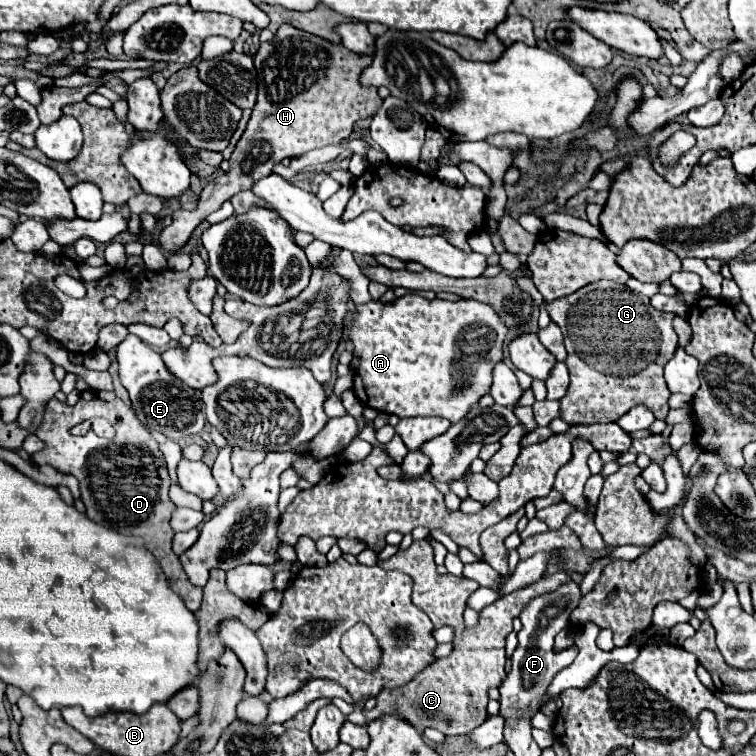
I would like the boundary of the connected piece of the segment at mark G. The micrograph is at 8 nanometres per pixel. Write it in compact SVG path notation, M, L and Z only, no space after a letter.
M597 281L581 291L567 297L555 299L545 305L551 321L563 331L567 347L567 369L571 375L571 385L561 403L561 419L569 425L591 425L591 423L611 423L625 415L635 405L647 405L657 419L665 419L669 405L669 389L663 377L665 363L675 355L677 333L673 329L673 315L665 315L651 307L649 297L629 291L625 285L613 281Z

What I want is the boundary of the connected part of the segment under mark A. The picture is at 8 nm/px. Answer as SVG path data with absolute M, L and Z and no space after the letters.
M407 293L407 295L399 297L399 299L395 299L393 303L369 301L365 305L357 305L351 323L353 323L353 329L349 329L349 339L353 341L353 355L359 359L359 367L357 367L353 379L353 393L357 395L357 399L365 407L373 407L373 409L377 409L381 413L387 413L387 415L397 415L397 417L417 417L417 415L433 417L433 415L437 415L437 417L449 419L451 423L457 423L459 419L463 419L469 413L469 409L473 405L479 403L479 399L485 393L489 393L493 367L499 361L503 361L503 341L507 337L507 331L505 331L505 327L501 327L501 319L497 319L497 313L489 305L477 303L473 299L459 299L459 301L433 299L433 301L429 301L429 299L423 299L417 293Z

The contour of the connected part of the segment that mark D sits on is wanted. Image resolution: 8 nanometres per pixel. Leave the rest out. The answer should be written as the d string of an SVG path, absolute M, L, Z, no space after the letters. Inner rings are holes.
M83 391L81 393L81 399L75 407L67 407L65 403L59 403L57 399L49 401L47 403L47 429L41 429L41 431L35 431L35 435L45 441L45 447L37 453L31 455L33 463L37 465L51 465L55 467L57 471L61 473L69 473L73 477L77 477L79 481L79 489L81 489L81 501L85 503L87 507L87 517L103 527L109 527L121 535L133 535L133 537L143 537L145 539L145 545L147 549L155 555L155 559L159 561L161 569L165 571L167 579L169 579L169 585L173 587L173 591L185 601L185 605L191 609L191 611L197 611L201 607L201 599L203 599L203 589L201 587L195 587L189 583L183 567L181 567L181 561L177 565L177 555L173 553L171 549L171 539L173 539L173 529L169 525L169 519L171 519L171 513L175 511L175 505L173 501L169 499L169 475L167 475L167 465L165 465L165 459L163 459L163 453L159 451L159 445L157 441L151 437L151 433L137 421L135 413L131 411L131 407L127 407L115 393L107 393L107 391ZM91 417L105 417L107 421L111 421L111 425L115 427L117 435L115 439L111 441L111 445L101 445L97 447L95 441L93 445L85 443L85 437L73 437L69 433L69 429L85 419L91 419Z

